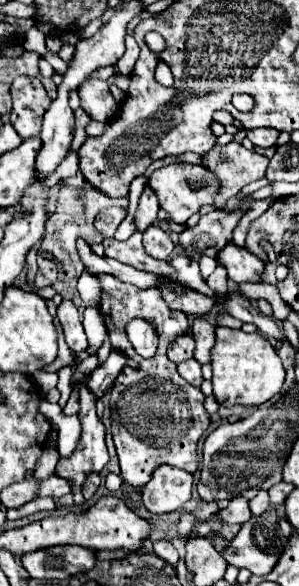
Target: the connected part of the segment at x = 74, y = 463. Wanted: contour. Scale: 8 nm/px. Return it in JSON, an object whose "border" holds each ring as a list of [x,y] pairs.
{"border":[[[86,377],[74,381],[72,389],[80,391],[80,411],[78,411],[78,417],[80,417],[80,423],[82,423],[82,433],[80,433],[80,441],[78,441],[74,453],[70,457],[62,457],[58,461],[56,475],[58,477],[66,477],[66,479],[70,479],[70,481],[76,483],[76,487],[74,487],[74,501],[80,505],[84,501],[84,497],[80,495],[80,485],[82,485],[84,477],[90,471],[98,471],[100,473],[104,469],[104,465],[108,463],[108,449],[106,449],[106,443],[104,443],[104,425],[102,425],[100,417],[96,415],[96,395],[88,389]]]}

